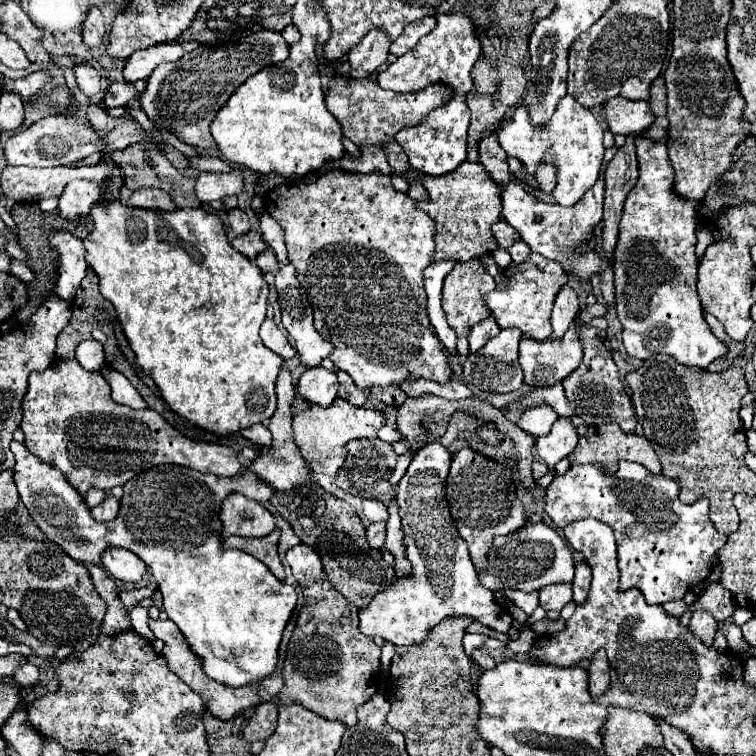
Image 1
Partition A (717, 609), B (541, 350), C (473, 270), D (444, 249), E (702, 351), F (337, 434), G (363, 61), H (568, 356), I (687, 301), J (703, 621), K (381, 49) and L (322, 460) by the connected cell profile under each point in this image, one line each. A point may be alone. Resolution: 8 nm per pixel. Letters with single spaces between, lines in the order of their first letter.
A
B H
C
D
E I
F L
G K
J

